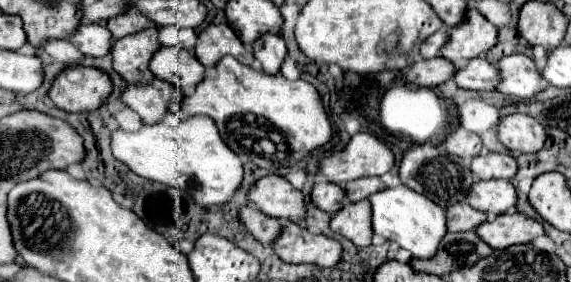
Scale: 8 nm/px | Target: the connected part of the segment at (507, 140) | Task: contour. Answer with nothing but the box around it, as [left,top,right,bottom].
[497,113,547,153]

